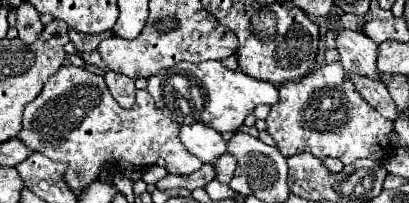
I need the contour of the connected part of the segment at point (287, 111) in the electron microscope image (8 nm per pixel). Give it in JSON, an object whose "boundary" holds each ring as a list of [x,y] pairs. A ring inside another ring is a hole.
{"boundary":[[[335,62],[315,68],[307,78],[281,86],[279,102],[271,106],[267,118],[267,132],[275,138],[285,158],[309,152],[319,160],[327,156],[337,158],[347,166],[359,158],[385,160],[391,154],[389,134],[393,132],[393,122],[377,114],[377,110],[357,94],[343,66]]]}

